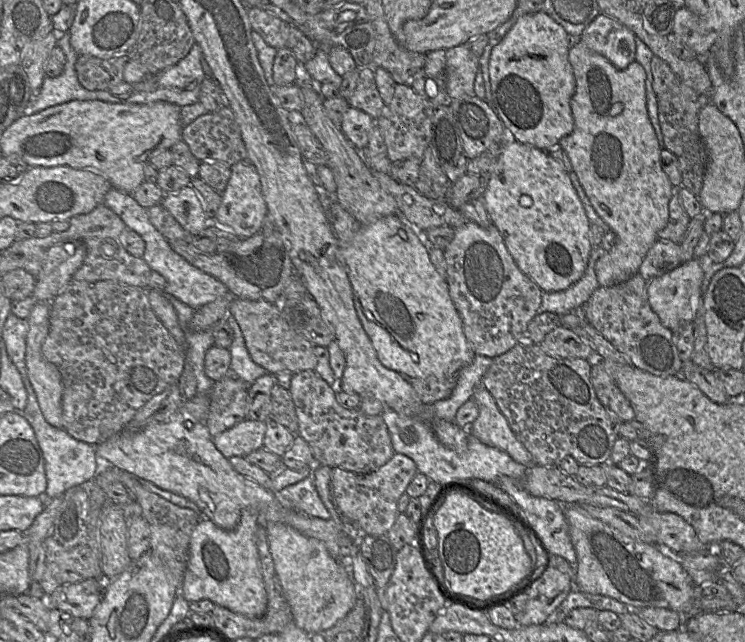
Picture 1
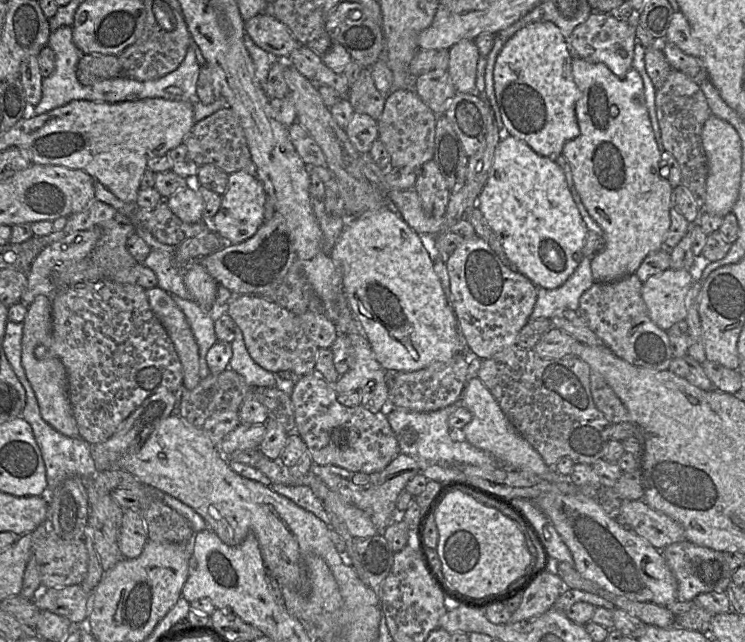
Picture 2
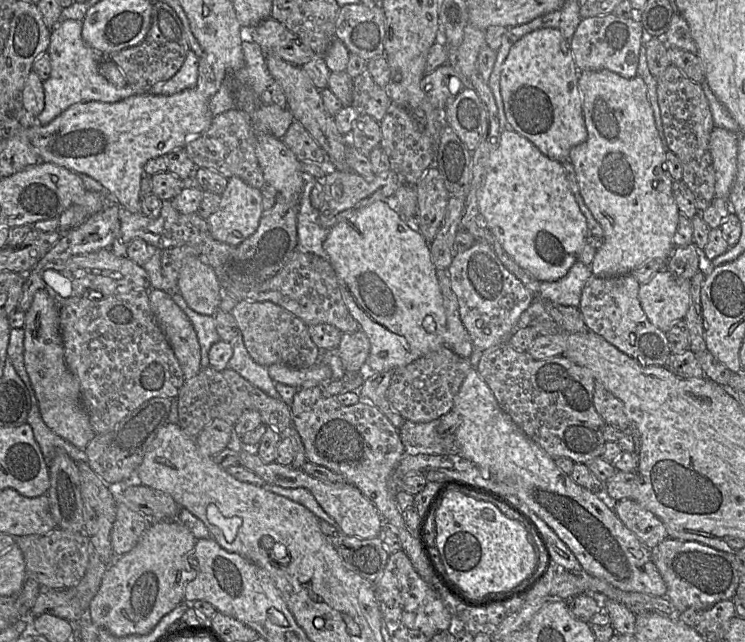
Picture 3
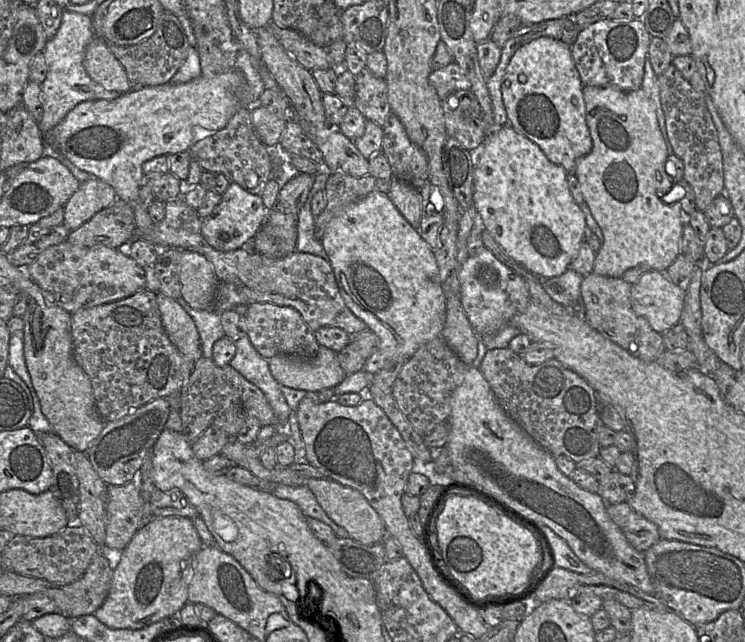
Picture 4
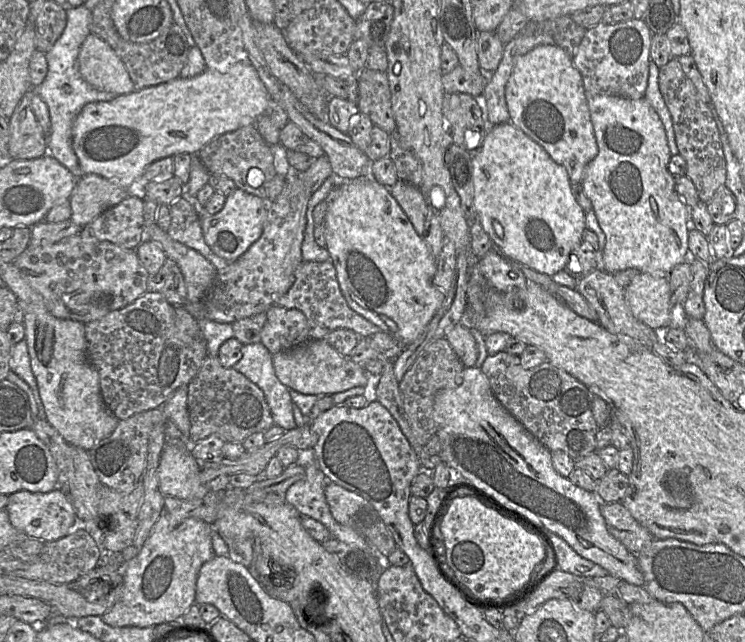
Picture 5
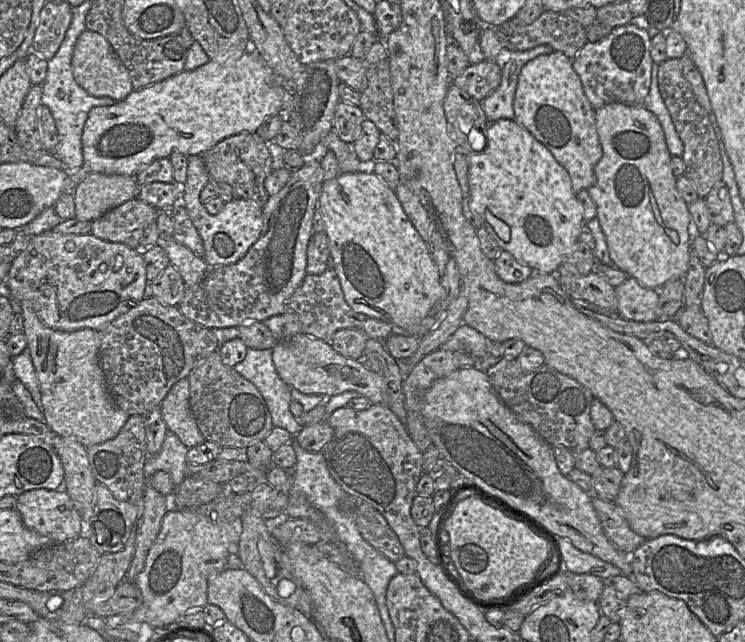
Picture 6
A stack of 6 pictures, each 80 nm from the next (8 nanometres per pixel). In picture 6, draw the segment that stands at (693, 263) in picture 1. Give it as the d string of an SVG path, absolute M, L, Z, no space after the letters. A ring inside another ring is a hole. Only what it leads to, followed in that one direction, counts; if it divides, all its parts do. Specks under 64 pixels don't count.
M627 278L615 287L618 299L617 313L627 320L658 321L659 290L643 287L635 278Z

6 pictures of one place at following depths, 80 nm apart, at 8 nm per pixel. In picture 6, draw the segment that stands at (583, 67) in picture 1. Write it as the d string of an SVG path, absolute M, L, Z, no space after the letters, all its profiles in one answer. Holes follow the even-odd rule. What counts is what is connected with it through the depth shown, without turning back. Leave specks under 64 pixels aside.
M625 103L606 104L595 110L595 120L599 141L603 149L603 155L594 167L595 181L587 191L596 204L596 217L598 217L601 228L606 237L611 261L614 267L625 271L630 276L634 277L643 287L660 290L668 281L685 277L688 270L691 250L691 237L688 232L688 225L691 221L691 217L688 211L688 205L680 196L676 188L676 177L671 169L672 155L668 150L663 128L658 118L644 105L631 105Z

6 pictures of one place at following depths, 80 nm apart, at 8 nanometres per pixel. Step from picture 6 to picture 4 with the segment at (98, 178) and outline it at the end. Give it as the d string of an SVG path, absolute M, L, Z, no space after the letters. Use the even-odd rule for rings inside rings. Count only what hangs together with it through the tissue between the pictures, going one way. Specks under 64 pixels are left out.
M98 178L83 183L64 206L64 224L74 231L118 199L115 190Z

